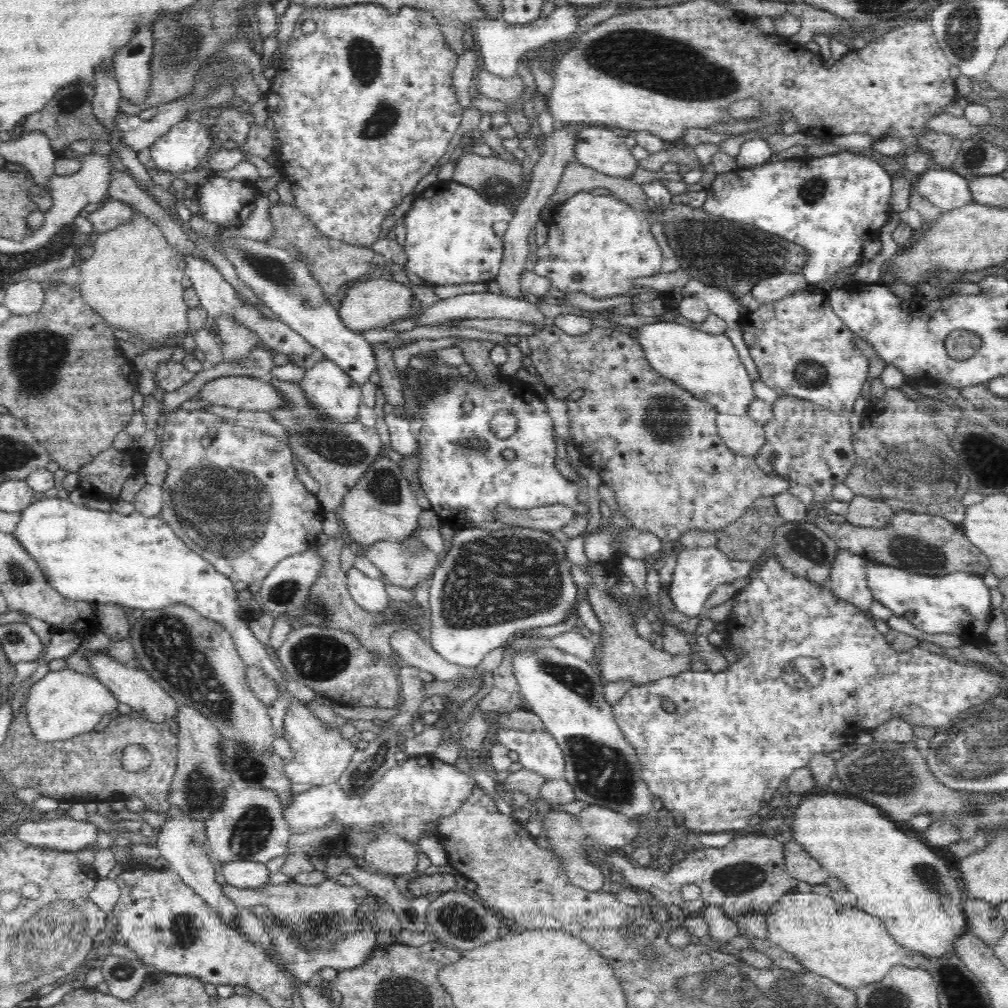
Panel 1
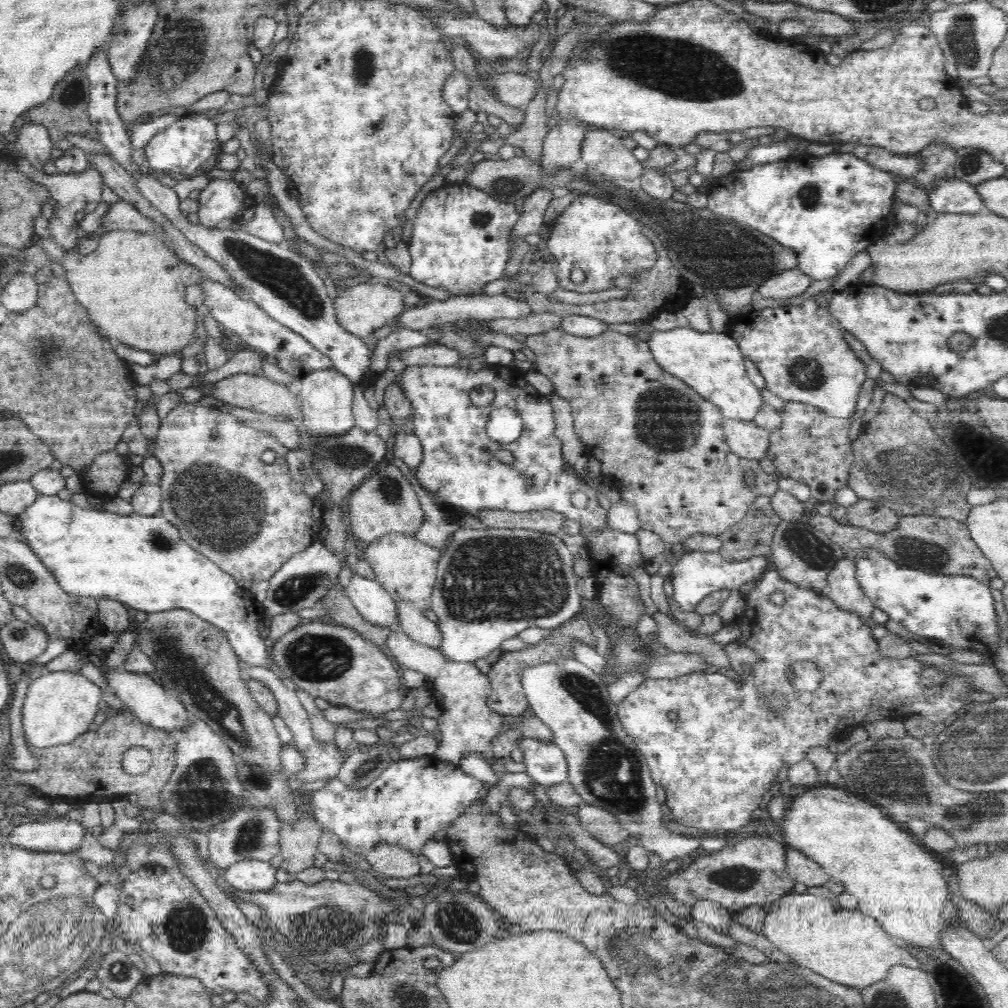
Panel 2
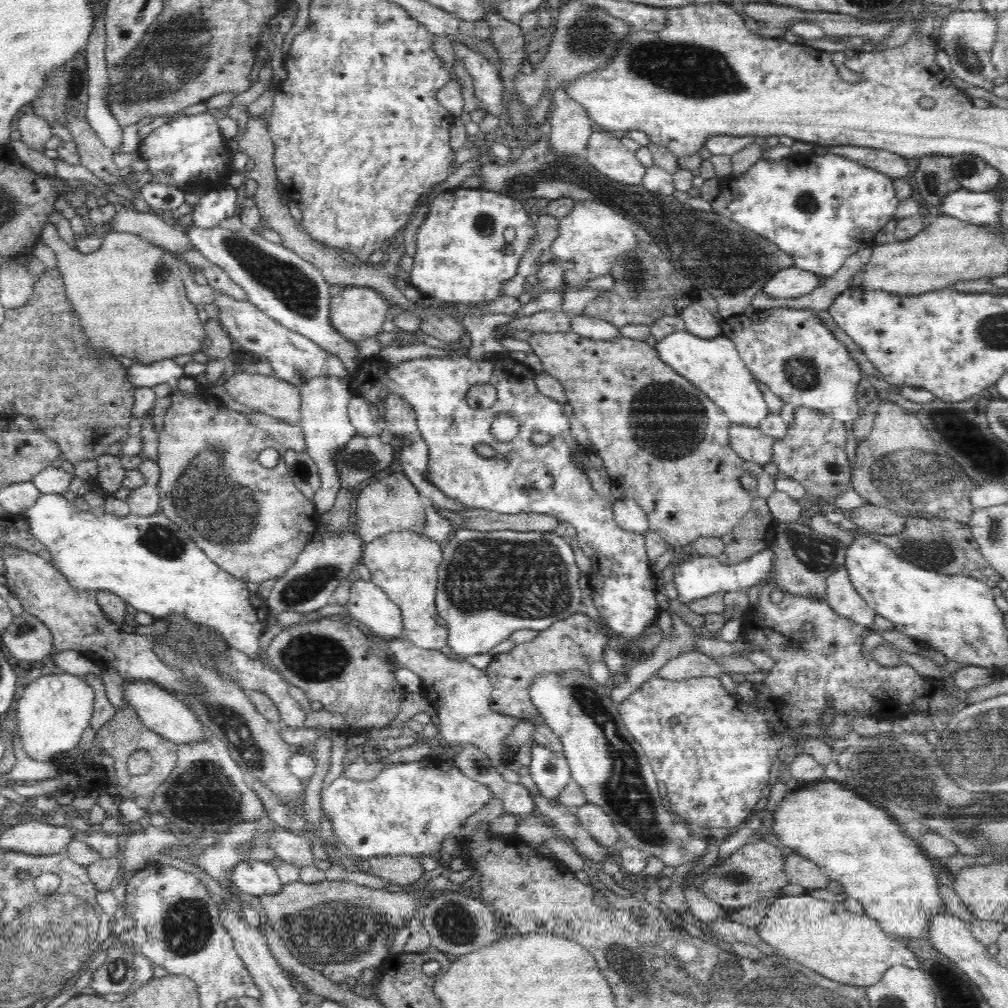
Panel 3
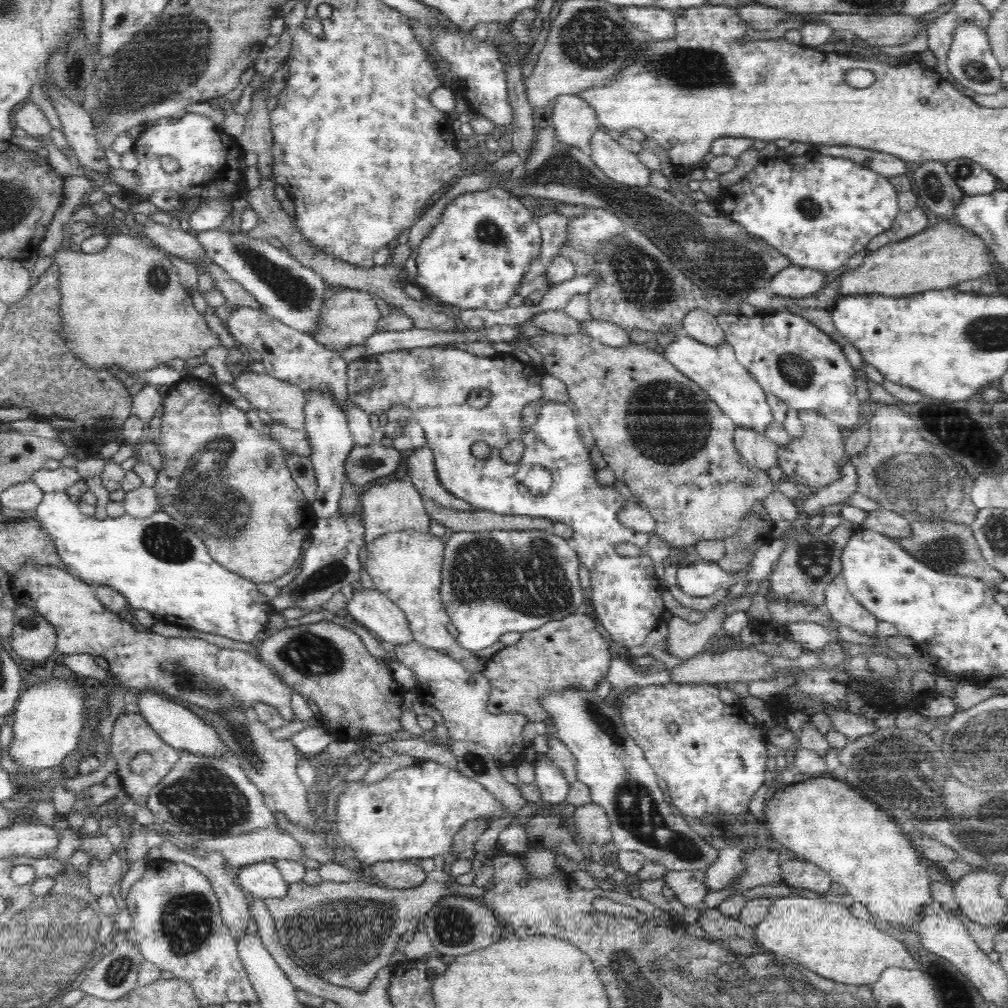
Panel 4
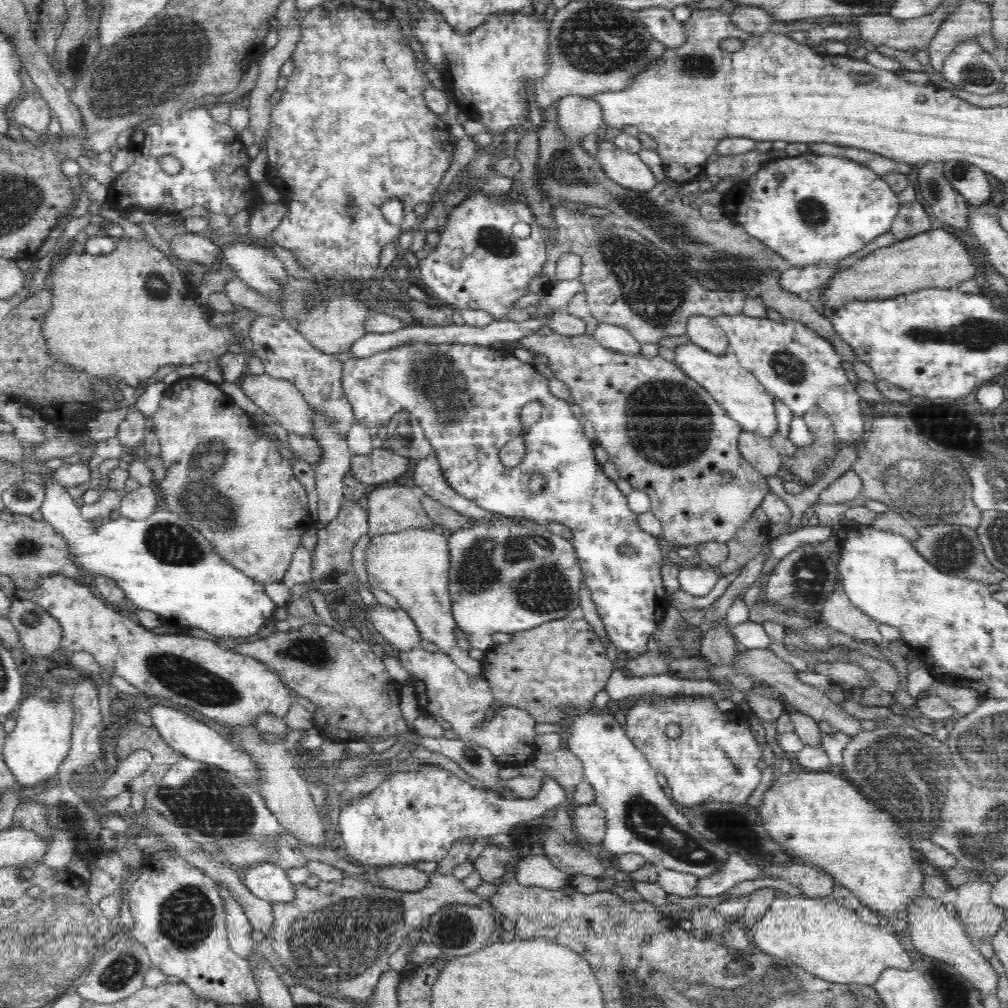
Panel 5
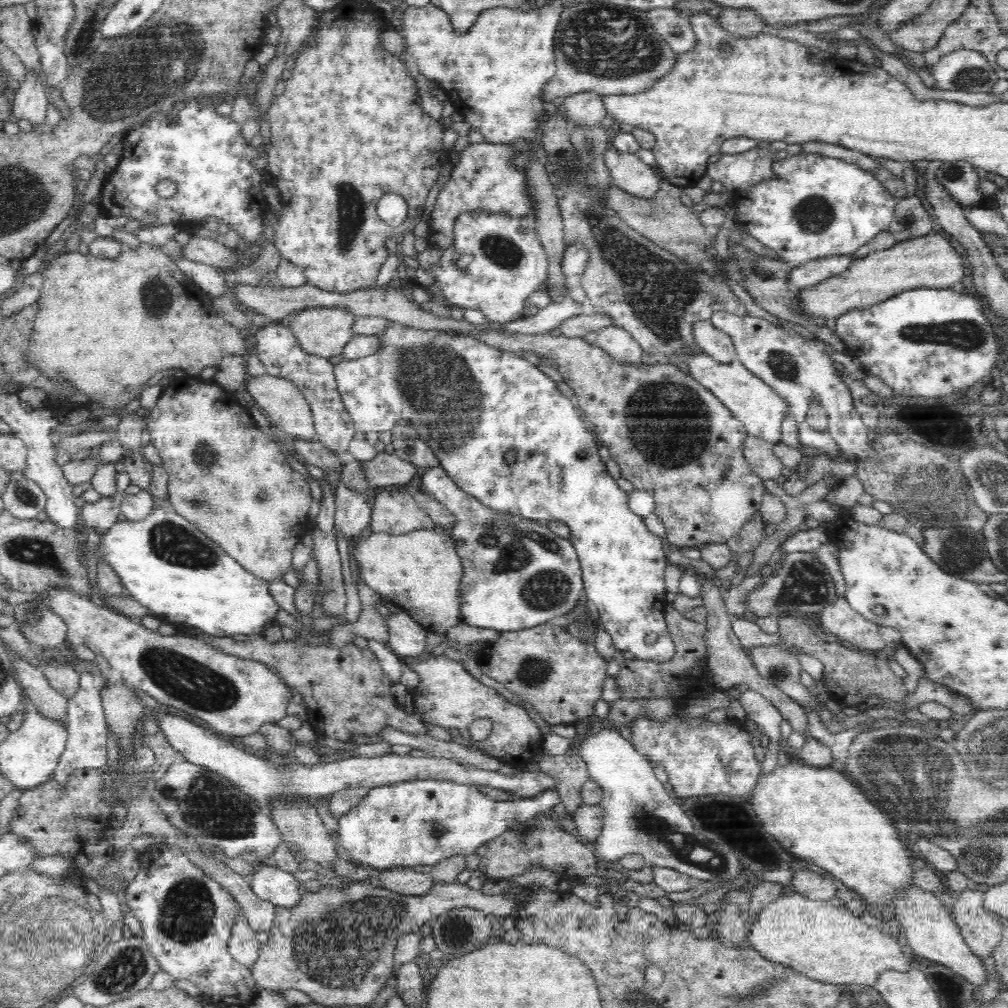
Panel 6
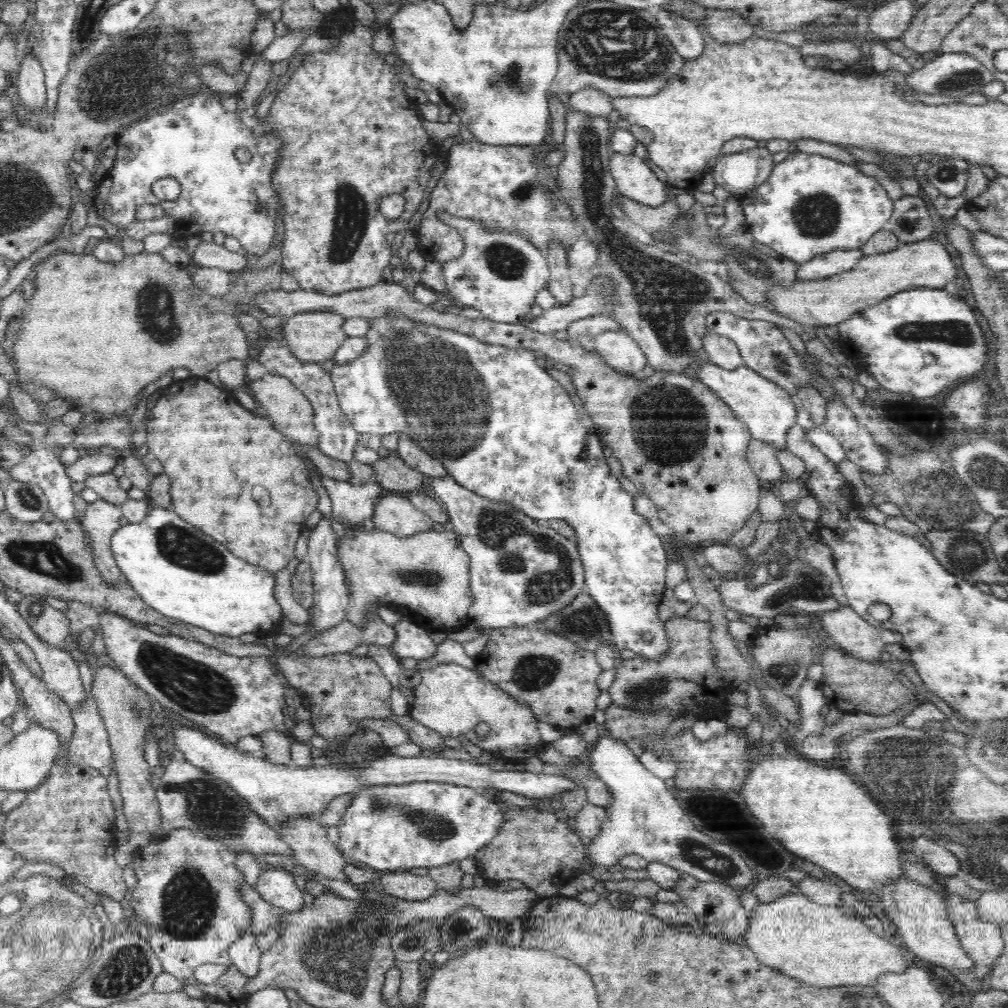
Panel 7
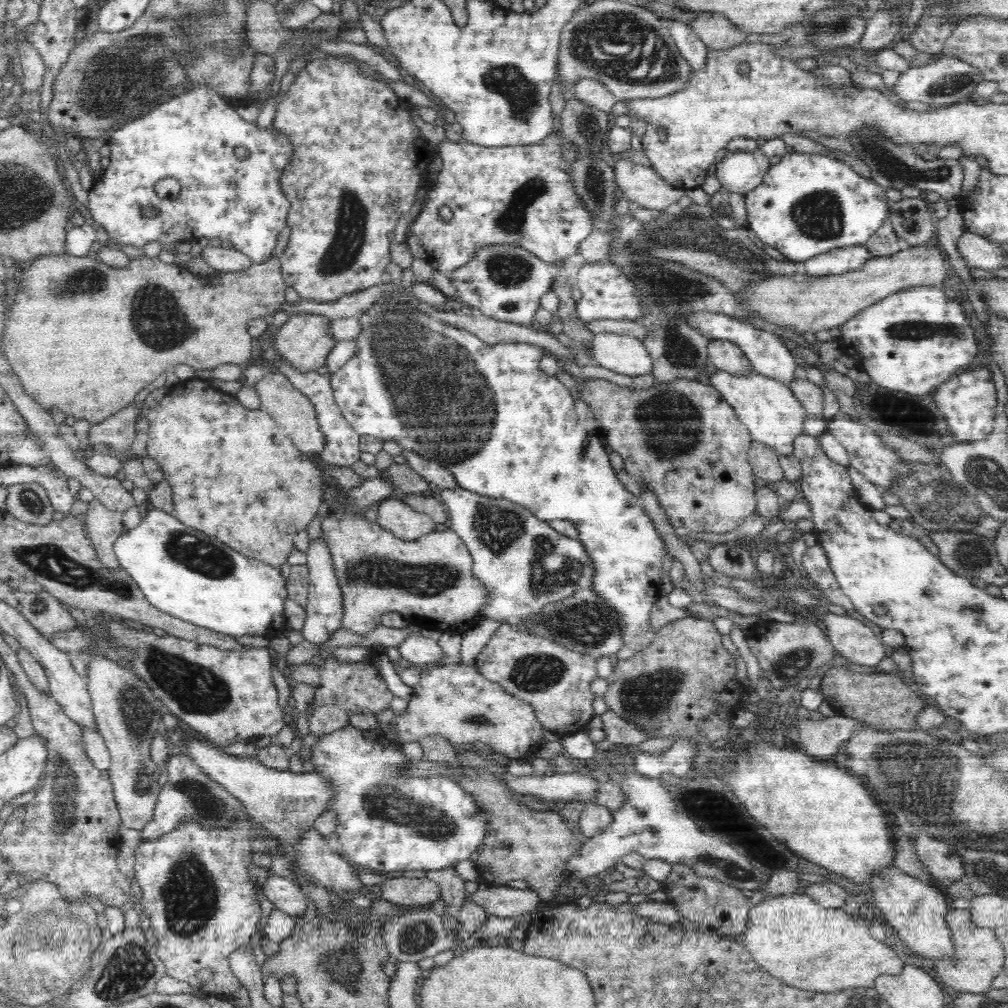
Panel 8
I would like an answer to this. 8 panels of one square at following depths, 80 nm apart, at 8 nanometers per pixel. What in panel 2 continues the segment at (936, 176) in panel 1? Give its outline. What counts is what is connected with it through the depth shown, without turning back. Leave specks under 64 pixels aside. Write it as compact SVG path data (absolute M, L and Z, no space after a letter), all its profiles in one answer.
M944 178L927 192L930 208L938 213L990 213L982 204L980 195L970 183L958 178Z

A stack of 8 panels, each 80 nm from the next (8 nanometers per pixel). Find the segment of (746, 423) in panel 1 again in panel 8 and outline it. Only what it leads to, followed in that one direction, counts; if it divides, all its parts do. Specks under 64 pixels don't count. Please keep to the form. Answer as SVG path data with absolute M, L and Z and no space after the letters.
M753 441L747 450L748 462L756 478L761 478L768 485L784 479L783 468L779 465L779 455L768 445Z

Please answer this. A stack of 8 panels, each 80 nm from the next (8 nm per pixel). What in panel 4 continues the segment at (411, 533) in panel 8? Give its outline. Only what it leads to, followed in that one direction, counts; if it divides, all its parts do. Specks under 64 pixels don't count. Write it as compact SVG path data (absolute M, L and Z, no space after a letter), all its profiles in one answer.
M402 479L389 480L384 484L372 485L362 496L362 521L364 521L365 543L372 543L376 538L389 532L415 529L429 532L431 518L426 513L424 497L410 482Z

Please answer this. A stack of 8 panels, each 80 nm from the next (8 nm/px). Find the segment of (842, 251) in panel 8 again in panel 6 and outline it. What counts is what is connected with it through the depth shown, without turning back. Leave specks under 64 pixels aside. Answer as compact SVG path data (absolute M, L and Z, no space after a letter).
M846 255L826 256L826 258L810 260L792 268L789 272L788 282L790 289L800 290L800 288L808 288L808 286L818 284L830 276L846 271L848 264L850 264L850 258L846 258Z

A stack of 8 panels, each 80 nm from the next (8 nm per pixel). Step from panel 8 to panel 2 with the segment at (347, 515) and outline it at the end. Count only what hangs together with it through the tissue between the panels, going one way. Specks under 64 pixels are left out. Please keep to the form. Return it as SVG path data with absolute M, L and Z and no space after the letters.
M393 533L370 543L364 557L374 569L375 582L378 582L397 604L398 629L417 644L428 648L440 648L442 642L440 627L423 613L430 608L437 566L441 560L440 550L416 540L412 535Z

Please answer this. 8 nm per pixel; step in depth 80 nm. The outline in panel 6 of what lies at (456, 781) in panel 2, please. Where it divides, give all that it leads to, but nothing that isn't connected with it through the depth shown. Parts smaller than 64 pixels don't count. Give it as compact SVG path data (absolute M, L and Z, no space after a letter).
M429 778L400 781L372 787L370 793L352 807L352 810L339 816L337 844L339 849L350 854L352 862L368 864L373 873L396 867L414 867L419 864L434 866L450 859L452 855L468 856L470 853L481 851L484 844L496 839L516 822L525 822L539 813L543 815L551 813L554 806L560 802L556 788L546 790L533 798L497 802L482 794L474 785Z

